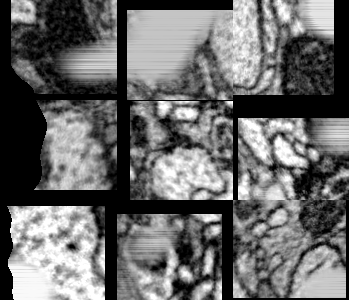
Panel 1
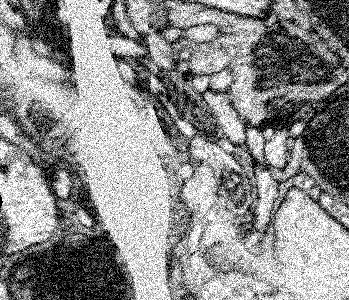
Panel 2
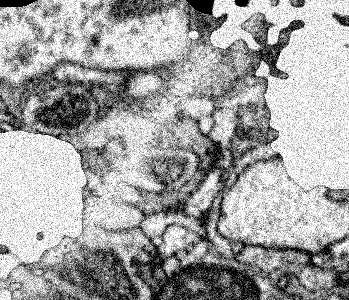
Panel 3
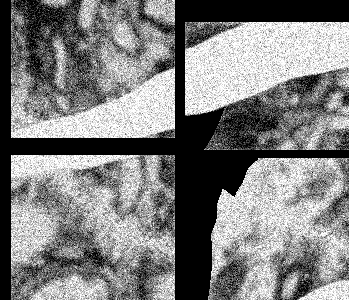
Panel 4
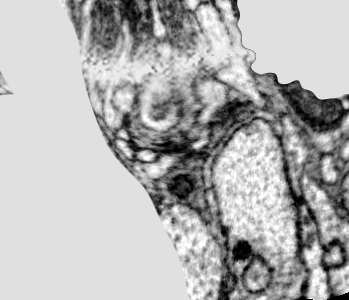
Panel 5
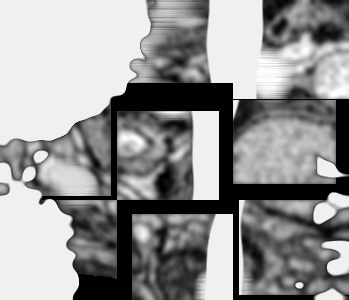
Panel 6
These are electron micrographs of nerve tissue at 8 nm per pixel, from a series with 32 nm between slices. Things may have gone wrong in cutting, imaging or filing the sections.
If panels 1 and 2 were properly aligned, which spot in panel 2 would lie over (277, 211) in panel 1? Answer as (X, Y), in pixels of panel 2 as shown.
(221, 92)

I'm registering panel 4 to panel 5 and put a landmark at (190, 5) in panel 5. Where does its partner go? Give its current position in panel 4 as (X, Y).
(103, 87)

